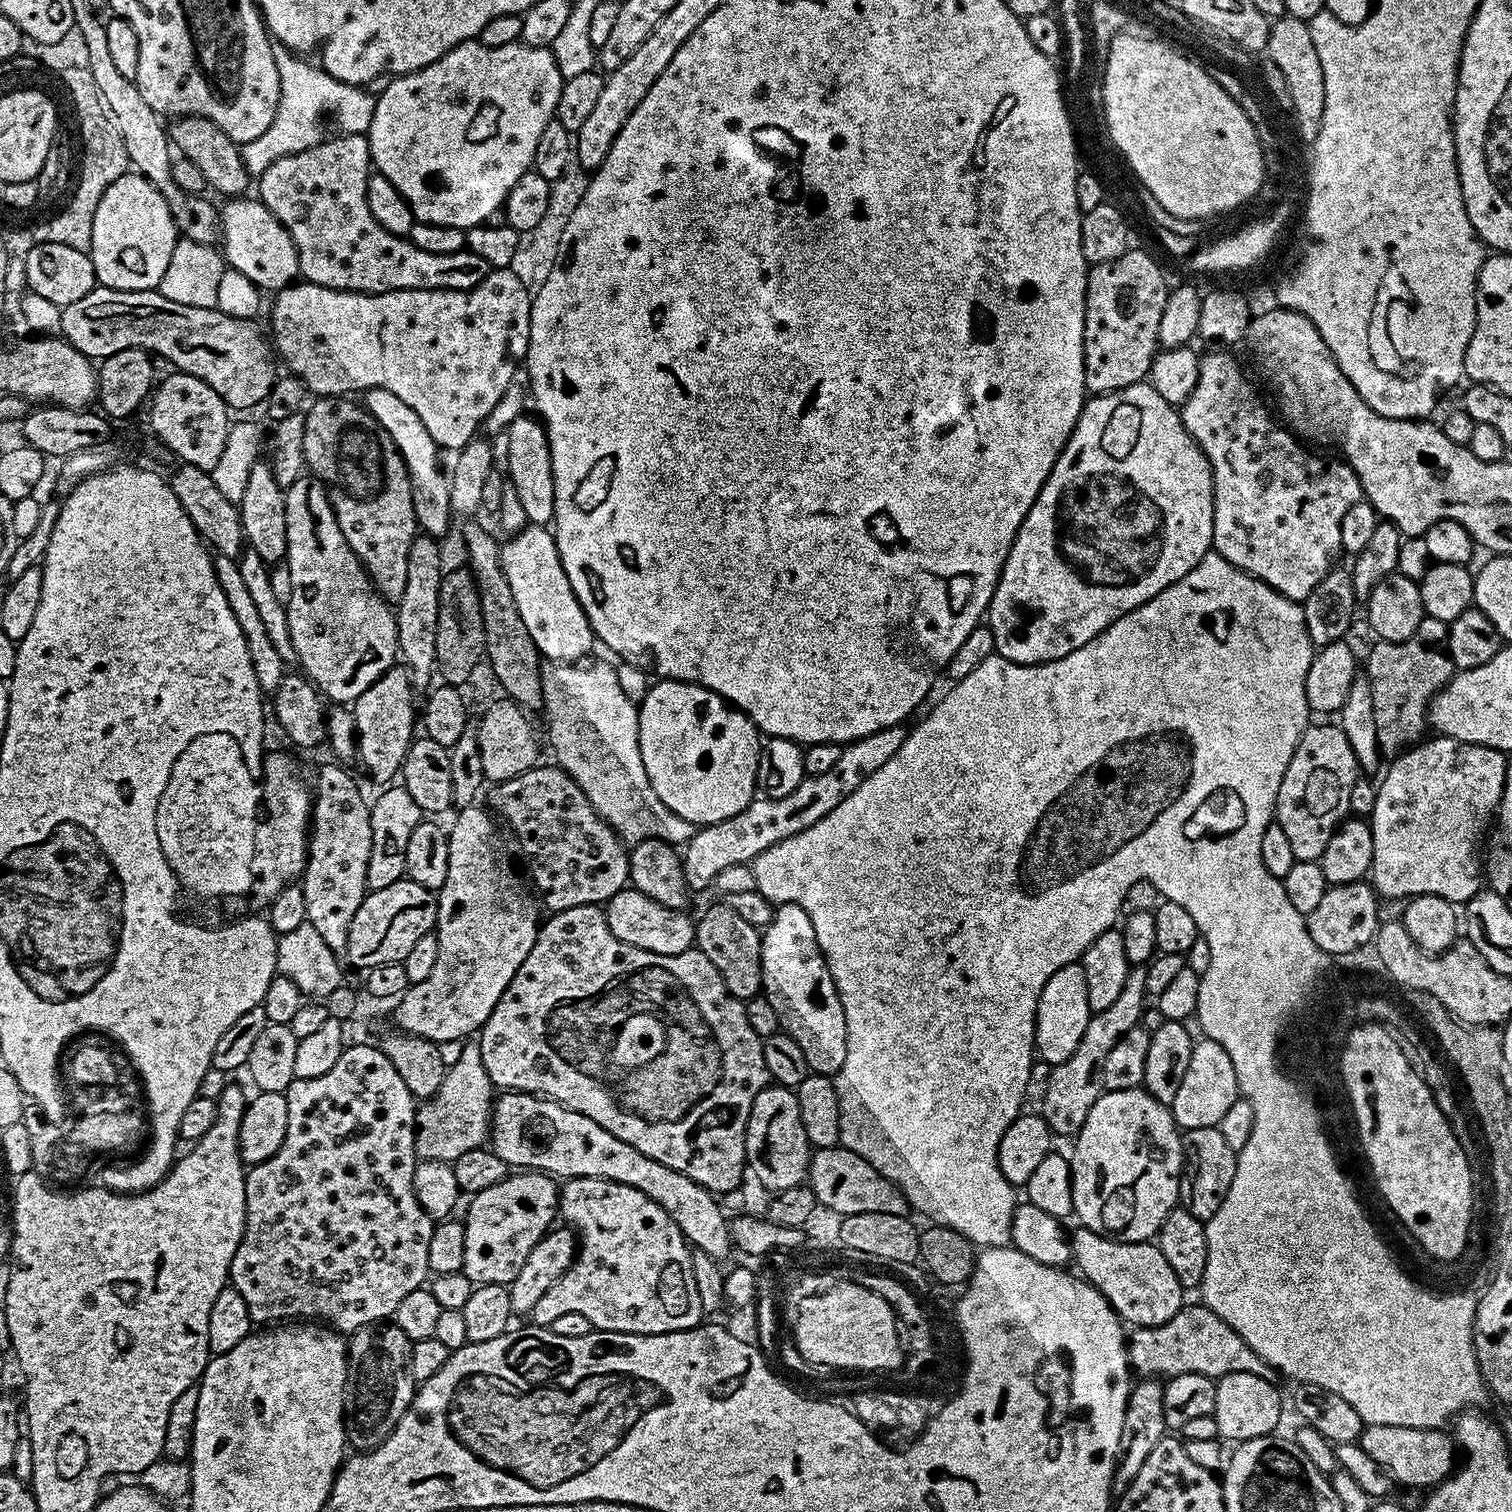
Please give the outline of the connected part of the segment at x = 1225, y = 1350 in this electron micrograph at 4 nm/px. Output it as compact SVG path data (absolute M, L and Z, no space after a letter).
M1202 1302L1185 1303L1183 1308L1170 1318L1170 1322L1159 1324L1153 1328L1137 1327L1136 1332L1127 1337L1128 1362L1137 1377L1171 1378L1178 1374L1202 1374L1219 1378L1226 1374L1258 1374L1262 1378L1275 1381L1278 1373L1214 1310L1210 1310Z

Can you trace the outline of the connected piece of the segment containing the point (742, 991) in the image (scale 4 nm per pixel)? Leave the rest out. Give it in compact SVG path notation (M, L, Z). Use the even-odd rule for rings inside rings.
M723 902L710 905L701 914L700 920L698 916L695 926L695 947L699 948L702 954L706 954L710 962L714 962L714 970L718 970L718 974L722 974L722 982L726 982L726 990L730 990L734 998L745 1002L761 995L764 983L760 965L761 929L750 926L750 922L743 920Z

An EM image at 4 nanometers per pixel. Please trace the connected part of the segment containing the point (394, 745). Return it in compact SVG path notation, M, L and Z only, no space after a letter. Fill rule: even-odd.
M393 666L391 668L387 668L385 672L376 679L376 681L368 687L368 689L363 692L363 694L354 701L354 715L356 718L356 750L358 753L359 763L364 763L364 768L369 772L370 775L373 776L376 780L388 780L384 782L392 782L399 777L400 767L404 764L404 759L406 758L406 750L411 746L412 741L414 739L414 731L412 732L412 727L417 727L418 724L418 700L416 704L416 700L414 697L414 689L412 686L412 677L409 676L407 668L403 666Z

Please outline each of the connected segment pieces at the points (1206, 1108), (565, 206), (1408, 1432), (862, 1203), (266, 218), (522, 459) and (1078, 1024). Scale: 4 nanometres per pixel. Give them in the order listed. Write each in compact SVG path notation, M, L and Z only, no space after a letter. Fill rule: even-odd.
M1200 1038L1192 1045L1190 1066L1186 1066L1182 1086L1178 1086L1178 1094L1174 1094L1170 1111L1181 1129L1215 1128L1219 1125L1222 1114L1226 1114L1226 1110L1234 1106L1239 1091L1230 1054L1226 1054L1226 1050L1218 1046L1218 1042Z
M575 159L567 163L561 177L550 182L549 205L546 206L545 217L534 226L534 230L524 231L520 235L517 252L514 253L510 269L521 279L522 286L526 287L532 297L538 294L538 290L546 284L546 279L550 278L550 273L556 265L558 250L561 248L562 233L566 230L575 207L581 202L588 189L589 179L587 169L584 169Z
M1370 1424L1365 1427L1358 1443L1393 1481L1408 1488L1431 1490L1452 1475L1458 1464L1458 1448L1451 1435L1439 1428L1407 1428L1406 1426L1382 1426Z
M843 1146L813 1151L806 1184L815 1194L817 1205L821 1209L833 1208L840 1218L867 1212L908 1216L910 1212L910 1205L900 1193L899 1184L891 1184L882 1173L874 1170L874 1166L870 1166L870 1162L866 1162L866 1158Z
M232 198L227 201L225 208L219 209L220 213L220 234L222 237L222 255L226 261L227 267L238 270L250 278L262 290L279 290L288 287L297 279L300 267L298 266L298 254L290 234L274 218L274 214L258 198Z
M535 415L532 416L516 416L508 424L506 476L514 490L518 490L518 499L522 501L522 510L526 510L528 523L548 526L554 518L554 474L550 462L548 429Z
M1083 963L1067 964L1062 966L1062 970L1054 970L1054 974L1050 974L1046 986L1042 986L1042 994L1038 998L1035 1055L1053 1066L1066 1062L1066 1058L1070 1058L1070 1054L1074 1054L1074 1050L1078 1050L1078 1046L1082 1042L1082 1034L1086 1034L1088 1019L1092 1014L1090 998L1086 998L1086 974Z

